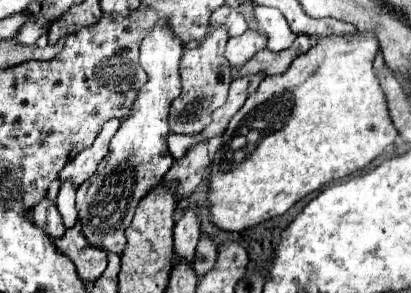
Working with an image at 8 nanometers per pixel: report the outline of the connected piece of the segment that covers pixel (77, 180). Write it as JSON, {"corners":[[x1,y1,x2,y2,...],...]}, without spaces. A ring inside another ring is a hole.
{"corners":[[108,120,102,128,102,132,98,134,98,138,94,140,94,144,84,150,80,156,76,156,70,164,66,164,60,172,60,184,64,182,72,182,76,188,80,184,84,184,92,174,96,174,96,168,100,164,100,160,108,154,108,144,112,140,112,136,116,134,116,130,120,128,120,120]]}

